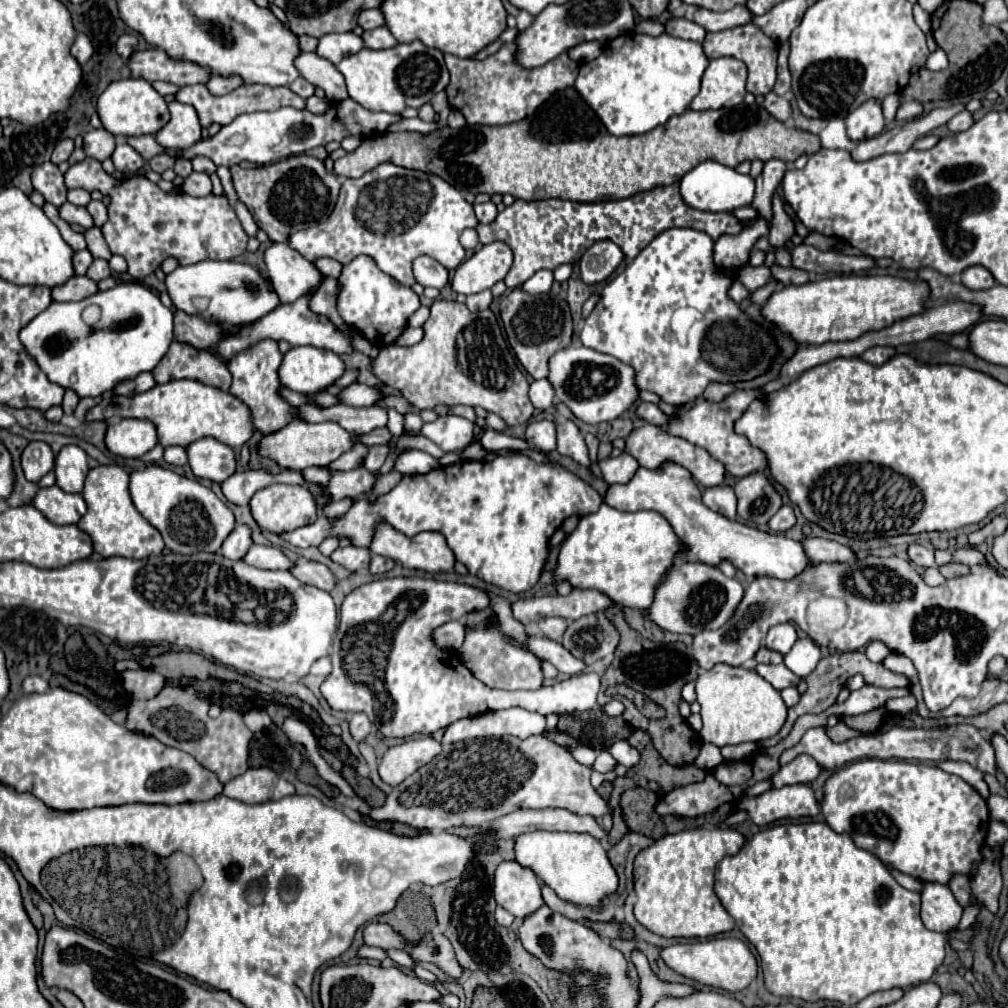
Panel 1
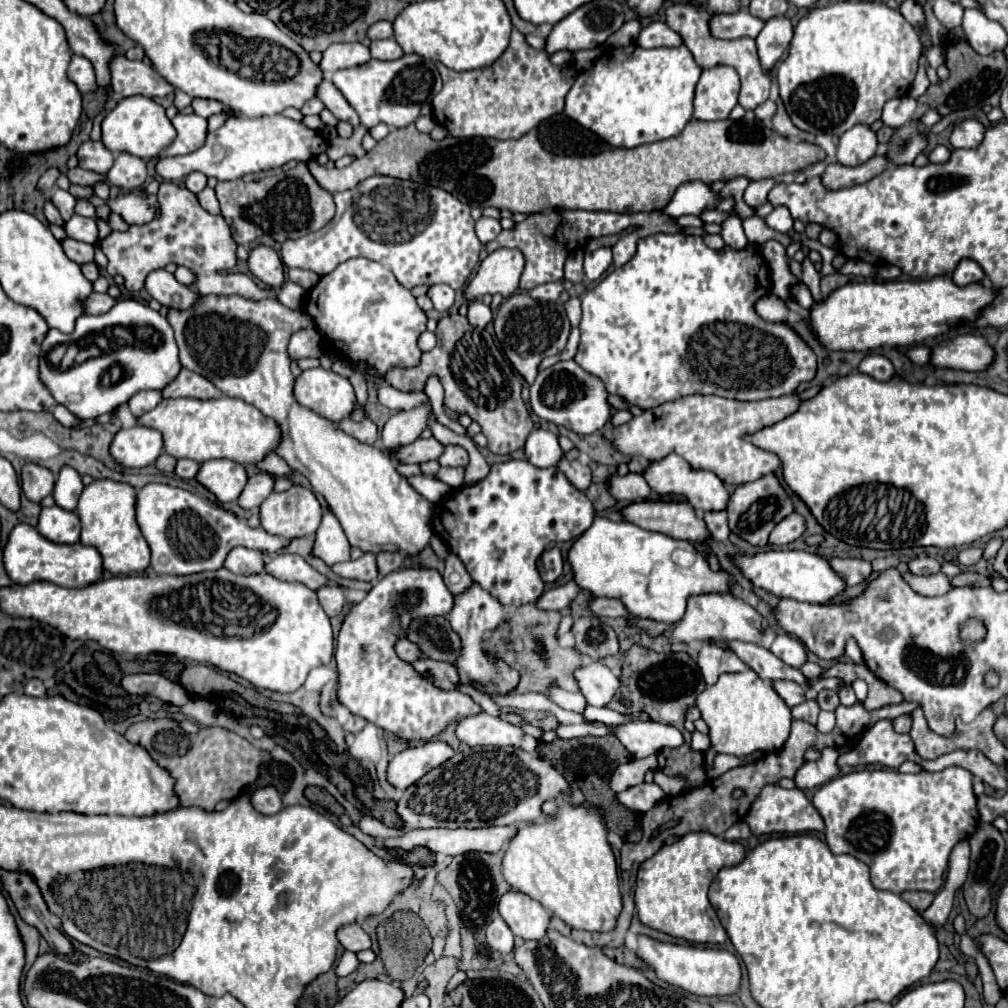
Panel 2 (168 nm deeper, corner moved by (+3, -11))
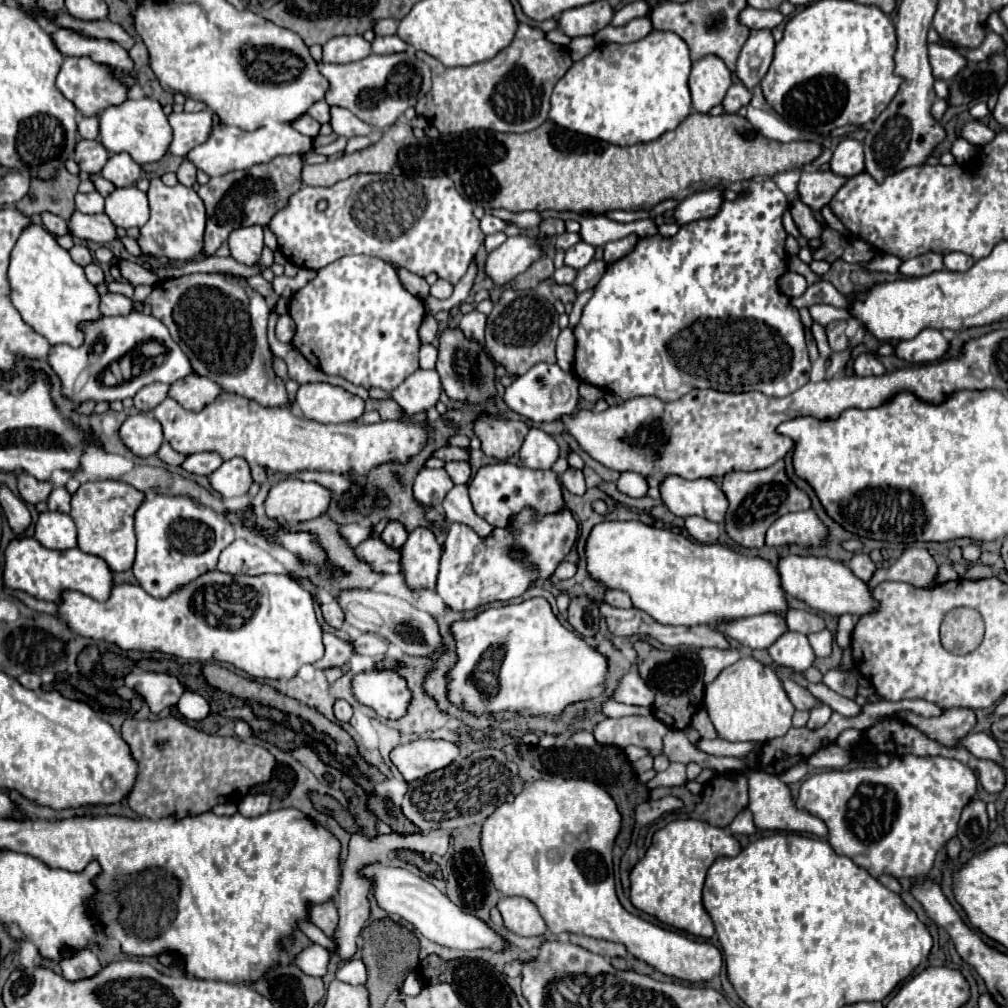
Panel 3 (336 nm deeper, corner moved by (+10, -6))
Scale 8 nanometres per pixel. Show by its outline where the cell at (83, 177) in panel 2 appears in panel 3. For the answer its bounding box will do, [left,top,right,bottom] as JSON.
[90,175,116,197]

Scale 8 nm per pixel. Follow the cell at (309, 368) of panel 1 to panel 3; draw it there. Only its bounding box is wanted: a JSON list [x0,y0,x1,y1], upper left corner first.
[296,383,364,423]

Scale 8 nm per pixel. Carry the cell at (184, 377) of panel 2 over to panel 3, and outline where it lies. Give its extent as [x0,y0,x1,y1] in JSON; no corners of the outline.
[170,375,222,411]

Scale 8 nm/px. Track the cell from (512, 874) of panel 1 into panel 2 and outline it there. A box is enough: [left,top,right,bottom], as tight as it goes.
[499,890,551,940]

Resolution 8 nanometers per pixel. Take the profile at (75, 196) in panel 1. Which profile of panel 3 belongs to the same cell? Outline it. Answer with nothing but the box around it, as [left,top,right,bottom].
[76,191,104,213]

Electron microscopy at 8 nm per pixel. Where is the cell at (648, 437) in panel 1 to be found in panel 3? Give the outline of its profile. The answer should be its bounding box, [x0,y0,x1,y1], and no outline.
[660,477,728,523]

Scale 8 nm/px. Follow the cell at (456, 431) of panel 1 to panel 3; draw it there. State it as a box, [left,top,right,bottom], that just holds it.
[446,463,470,485]

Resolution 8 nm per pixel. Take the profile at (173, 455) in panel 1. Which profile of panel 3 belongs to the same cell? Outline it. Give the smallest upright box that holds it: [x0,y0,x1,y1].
[184,453,224,475]

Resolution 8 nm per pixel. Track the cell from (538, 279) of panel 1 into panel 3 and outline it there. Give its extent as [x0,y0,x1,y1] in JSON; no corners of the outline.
[554,267,578,285]

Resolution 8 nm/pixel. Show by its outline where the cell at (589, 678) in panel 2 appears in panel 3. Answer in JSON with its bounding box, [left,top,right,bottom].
[614,671,656,705]

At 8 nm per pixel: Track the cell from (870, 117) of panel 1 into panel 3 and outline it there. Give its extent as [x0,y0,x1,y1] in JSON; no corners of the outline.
[830,139,864,177]

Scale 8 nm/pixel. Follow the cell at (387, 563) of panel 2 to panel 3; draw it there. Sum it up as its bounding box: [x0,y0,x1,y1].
[380,521,408,547]

